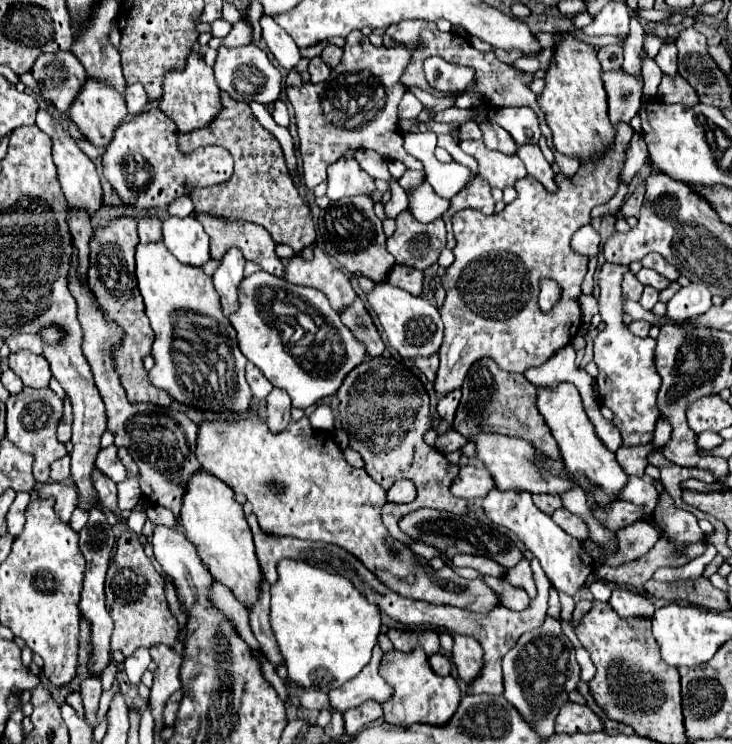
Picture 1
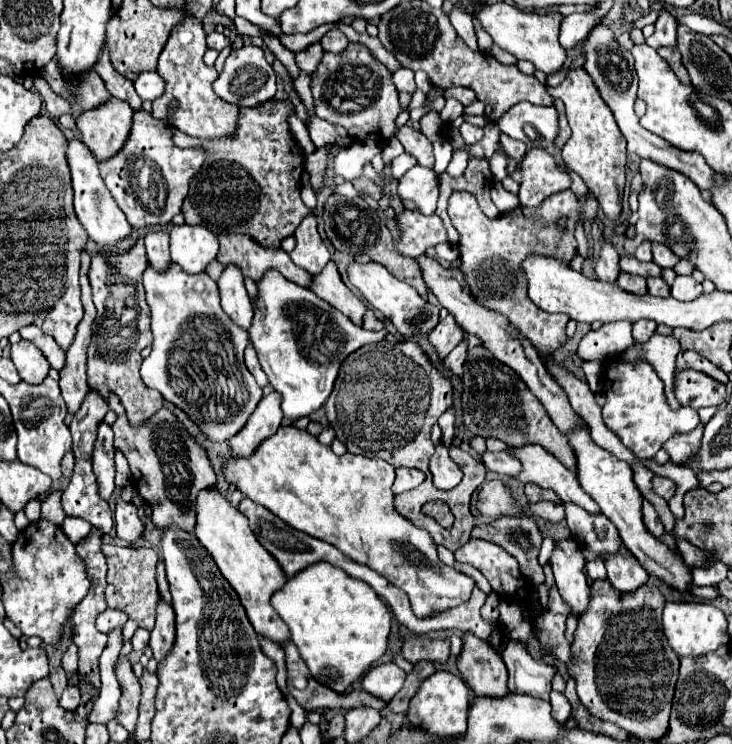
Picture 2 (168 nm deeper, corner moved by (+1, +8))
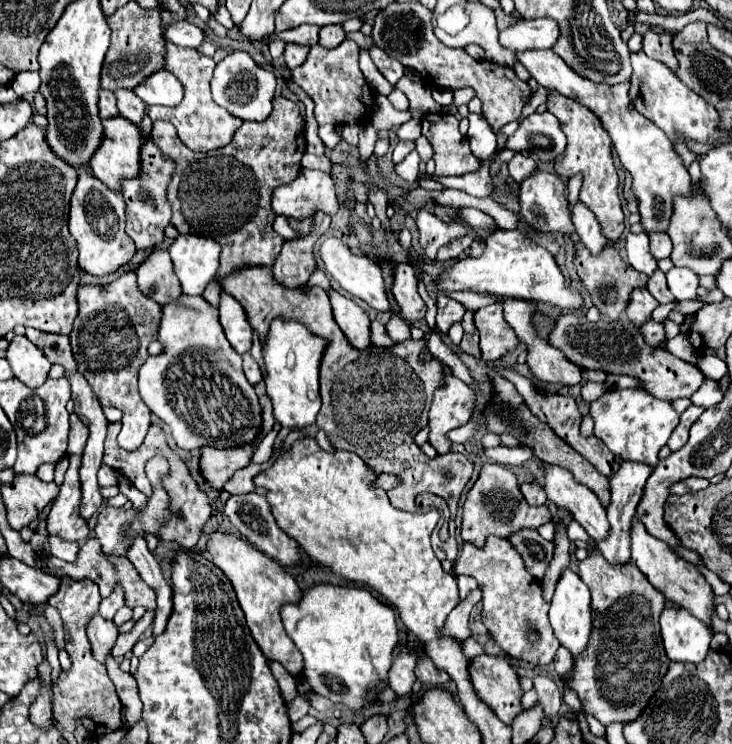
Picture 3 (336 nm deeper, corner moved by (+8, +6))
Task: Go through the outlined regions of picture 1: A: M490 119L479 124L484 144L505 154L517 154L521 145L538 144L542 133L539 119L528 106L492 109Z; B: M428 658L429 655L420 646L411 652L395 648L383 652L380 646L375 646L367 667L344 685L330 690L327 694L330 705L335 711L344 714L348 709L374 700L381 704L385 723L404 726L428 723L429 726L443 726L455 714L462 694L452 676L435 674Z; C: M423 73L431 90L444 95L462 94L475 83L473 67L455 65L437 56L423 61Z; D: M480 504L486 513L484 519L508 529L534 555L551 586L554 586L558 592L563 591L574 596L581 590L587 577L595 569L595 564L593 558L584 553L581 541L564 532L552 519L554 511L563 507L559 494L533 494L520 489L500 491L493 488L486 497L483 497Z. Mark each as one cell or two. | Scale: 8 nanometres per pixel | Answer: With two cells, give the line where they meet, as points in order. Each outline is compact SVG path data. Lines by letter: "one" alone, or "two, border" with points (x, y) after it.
A: two, border (489, 119), (499, 124), (519, 145)
B: two, border (383, 652), (378, 661), (378, 672), (392, 692), (381, 704)
C: one
D: two, border (533, 494), (533, 502), (541, 510), (551, 515)

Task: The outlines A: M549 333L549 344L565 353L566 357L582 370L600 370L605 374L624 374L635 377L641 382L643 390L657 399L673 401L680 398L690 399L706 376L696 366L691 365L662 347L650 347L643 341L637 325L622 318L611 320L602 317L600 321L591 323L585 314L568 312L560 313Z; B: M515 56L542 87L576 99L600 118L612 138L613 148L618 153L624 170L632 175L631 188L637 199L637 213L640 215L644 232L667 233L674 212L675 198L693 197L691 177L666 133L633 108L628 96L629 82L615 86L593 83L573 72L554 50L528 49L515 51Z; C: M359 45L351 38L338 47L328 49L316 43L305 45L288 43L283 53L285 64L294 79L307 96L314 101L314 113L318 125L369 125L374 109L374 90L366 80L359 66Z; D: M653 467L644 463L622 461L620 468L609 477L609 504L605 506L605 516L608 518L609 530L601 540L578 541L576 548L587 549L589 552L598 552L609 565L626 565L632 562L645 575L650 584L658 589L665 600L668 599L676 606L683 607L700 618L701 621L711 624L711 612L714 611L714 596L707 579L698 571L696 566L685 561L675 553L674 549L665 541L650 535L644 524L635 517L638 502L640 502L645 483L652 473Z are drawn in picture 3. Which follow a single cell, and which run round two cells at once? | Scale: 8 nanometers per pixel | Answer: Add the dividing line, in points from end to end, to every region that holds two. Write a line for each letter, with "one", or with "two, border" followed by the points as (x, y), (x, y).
A: one
B: one
C: two, border (310, 46), (303, 62), (292, 71)
D: two, border (634, 515), (629, 526), (631, 561)

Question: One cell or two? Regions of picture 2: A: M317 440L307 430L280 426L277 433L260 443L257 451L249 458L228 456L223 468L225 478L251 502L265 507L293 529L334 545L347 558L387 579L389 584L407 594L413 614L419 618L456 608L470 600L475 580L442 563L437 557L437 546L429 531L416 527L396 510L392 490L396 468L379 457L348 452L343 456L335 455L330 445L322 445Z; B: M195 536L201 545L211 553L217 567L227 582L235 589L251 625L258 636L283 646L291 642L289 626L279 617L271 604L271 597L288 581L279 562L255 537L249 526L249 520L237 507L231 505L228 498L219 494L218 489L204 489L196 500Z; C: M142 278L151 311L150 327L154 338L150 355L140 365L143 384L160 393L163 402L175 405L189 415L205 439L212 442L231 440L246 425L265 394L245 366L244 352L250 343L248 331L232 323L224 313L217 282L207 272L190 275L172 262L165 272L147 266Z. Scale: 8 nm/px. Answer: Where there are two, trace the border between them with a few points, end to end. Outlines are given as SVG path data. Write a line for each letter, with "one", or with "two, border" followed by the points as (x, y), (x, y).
A: one
B: one
C: one

